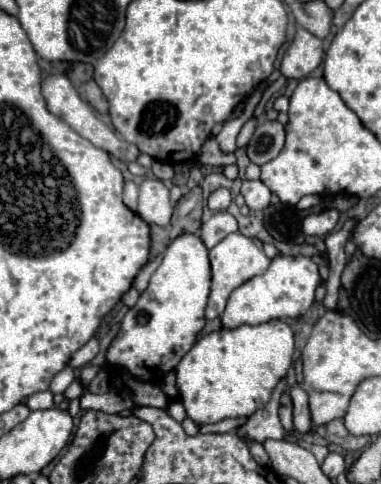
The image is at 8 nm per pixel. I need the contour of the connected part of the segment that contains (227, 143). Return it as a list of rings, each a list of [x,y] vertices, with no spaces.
[[[250,100],[248,106],[250,106],[250,108],[246,108],[238,118],[226,120],[224,126],[222,126],[222,130],[214,136],[216,142],[218,142],[218,146],[220,146],[220,150],[222,150],[224,154],[230,154],[230,152],[236,150],[236,136],[238,136],[240,128],[244,126],[244,122],[252,116],[252,110],[254,110],[254,106],[256,106],[256,100]]]

